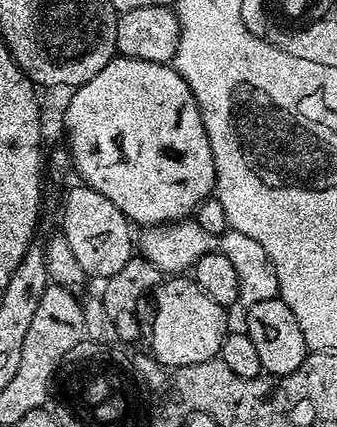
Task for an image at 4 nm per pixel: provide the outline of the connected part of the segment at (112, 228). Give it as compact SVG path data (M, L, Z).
M75 183L63 201L63 225L61 231L73 247L77 263L81 263L88 278L106 279L117 275L133 255L133 237L131 241L132 222L101 191L93 191L88 185Z

